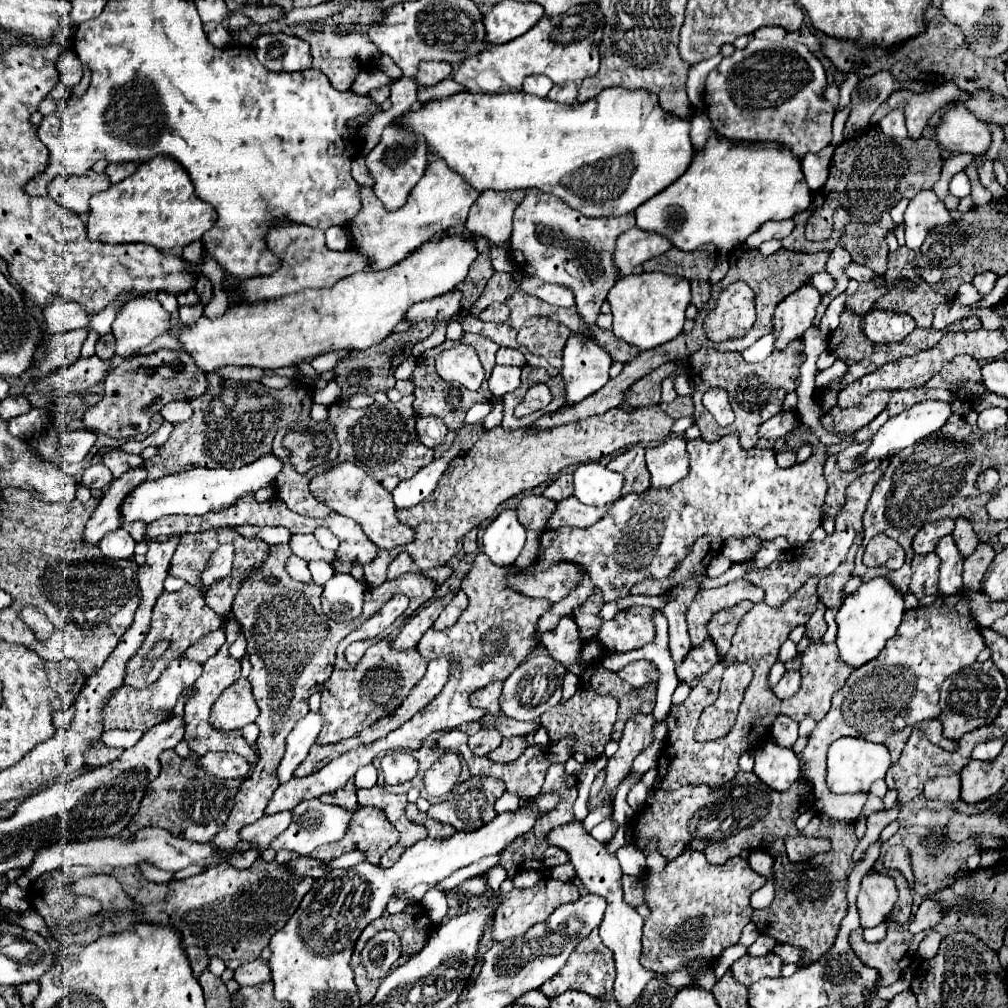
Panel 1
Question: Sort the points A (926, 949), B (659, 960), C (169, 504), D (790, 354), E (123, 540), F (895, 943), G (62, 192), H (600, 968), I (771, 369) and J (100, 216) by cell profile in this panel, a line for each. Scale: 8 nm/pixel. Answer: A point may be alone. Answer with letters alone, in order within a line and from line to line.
A
B
C
D I
E
F
G
H
J

